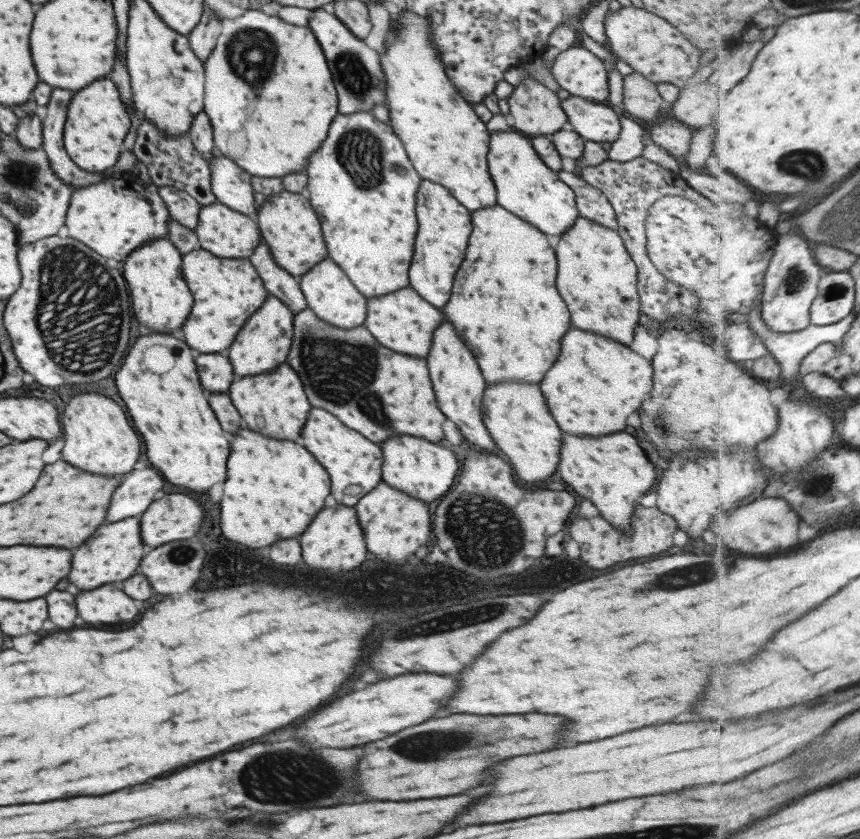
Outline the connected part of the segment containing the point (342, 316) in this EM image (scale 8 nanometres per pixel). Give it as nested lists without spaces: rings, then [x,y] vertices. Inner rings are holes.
[[[326,257],[311,266],[305,274],[297,278],[299,290],[304,296],[306,307],[323,322],[335,328],[355,328],[362,326],[366,316],[366,299],[357,292],[351,280],[343,274],[341,268],[335,268],[335,262]]]

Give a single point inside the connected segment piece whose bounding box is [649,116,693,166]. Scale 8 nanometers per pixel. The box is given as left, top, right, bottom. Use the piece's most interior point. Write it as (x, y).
(674, 137)

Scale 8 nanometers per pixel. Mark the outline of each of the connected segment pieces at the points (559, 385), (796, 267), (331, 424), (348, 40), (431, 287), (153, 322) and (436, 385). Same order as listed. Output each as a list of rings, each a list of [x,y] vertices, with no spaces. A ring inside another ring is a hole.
[[[569,328],[561,340],[561,354],[553,362],[553,366],[545,372],[539,388],[543,392],[545,404],[557,422],[557,426],[573,436],[605,436],[623,430],[625,420],[631,412],[635,412],[641,400],[647,398],[651,386],[651,368],[649,360],[637,356],[629,347],[613,342],[603,336],[595,336],[589,332],[579,332]]]
[[[795,233],[778,238],[774,259],[768,268],[762,294],[762,317],[775,332],[799,332],[811,324],[811,307],[819,294],[819,282],[830,270],[819,264],[815,249]]]
[[[323,408],[309,409],[300,432],[301,444],[323,466],[330,480],[330,494],[336,504],[355,506],[355,502],[382,480],[382,454],[379,446],[371,444],[351,428],[339,424],[339,420]]]
[[[326,7],[314,9],[307,26],[311,28],[315,40],[319,42],[325,62],[329,66],[331,80],[337,92],[337,112],[353,114],[353,112],[369,112],[373,106],[385,106],[385,77],[377,53],[361,39],[352,36],[335,15],[327,13]]]
[[[421,179],[415,193],[417,236],[413,246],[413,258],[409,266],[409,287],[435,308],[441,310],[449,298],[453,286],[453,274],[457,272],[471,232],[470,212],[449,194],[440,184]]]
[[[168,238],[157,239],[143,244],[139,250],[131,252],[131,256],[125,258],[123,280],[127,282],[131,294],[131,310],[137,322],[149,328],[151,332],[173,334],[189,316],[193,298],[181,276],[181,254]]]
[[[444,315],[441,324],[433,330],[431,348],[429,348],[424,359],[429,374],[428,380],[431,382],[435,402],[437,402],[437,408],[441,410],[441,414],[455,424],[455,428],[459,430],[463,440],[479,446],[481,450],[493,452],[495,444],[493,444],[493,440],[489,438],[485,426],[483,426],[481,410],[479,410],[483,390],[485,390],[483,376],[477,364],[475,364],[475,358],[459,342],[455,332],[451,332],[451,326],[449,326]]]

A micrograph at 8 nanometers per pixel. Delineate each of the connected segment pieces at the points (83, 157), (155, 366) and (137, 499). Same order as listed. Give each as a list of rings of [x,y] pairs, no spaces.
[[[106,76],[73,93],[63,125],[63,148],[77,168],[89,173],[100,173],[117,162],[123,150],[123,138],[130,126],[132,124],[119,98],[119,91]]]
[[[159,334],[139,336],[137,342],[125,354],[123,364],[115,372],[113,382],[117,382],[115,384],[117,394],[125,404],[133,428],[137,430],[147,448],[145,450],[147,460],[157,468],[163,480],[167,480],[173,486],[183,486],[195,494],[207,494],[207,490],[213,484],[219,484],[227,478],[225,476],[225,460],[229,456],[227,442],[217,418],[209,408],[206,393],[201,392],[203,388],[199,386],[189,348],[183,342],[175,340],[173,336],[159,336]]]
[[[133,470],[113,490],[103,522],[115,522],[127,516],[138,516],[153,501],[153,494],[161,490],[163,480],[151,470]]]

